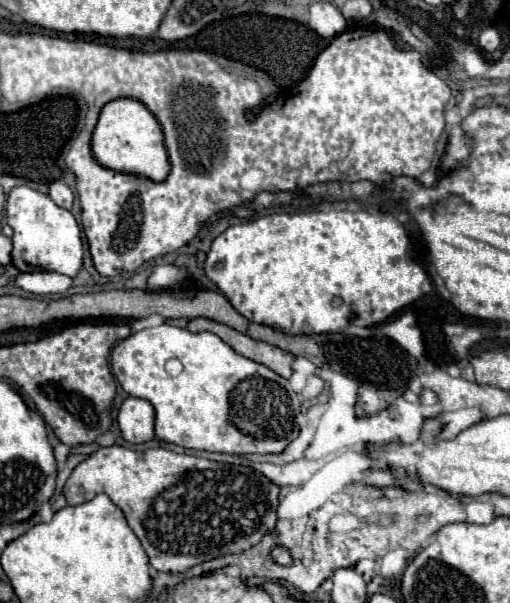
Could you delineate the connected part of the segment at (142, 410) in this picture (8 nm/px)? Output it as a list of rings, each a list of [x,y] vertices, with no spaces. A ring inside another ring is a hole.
[[[128,397],[118,413],[118,425],[124,441],[140,445],[154,439],[154,407],[146,399]]]

